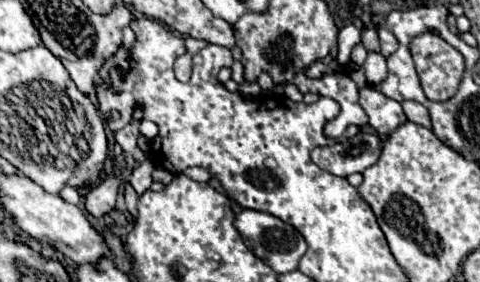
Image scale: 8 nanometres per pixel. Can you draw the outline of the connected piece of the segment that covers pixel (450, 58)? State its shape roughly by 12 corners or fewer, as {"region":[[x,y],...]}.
{"region":[[437,35],[409,43],[431,101],[455,95],[463,55]]}

